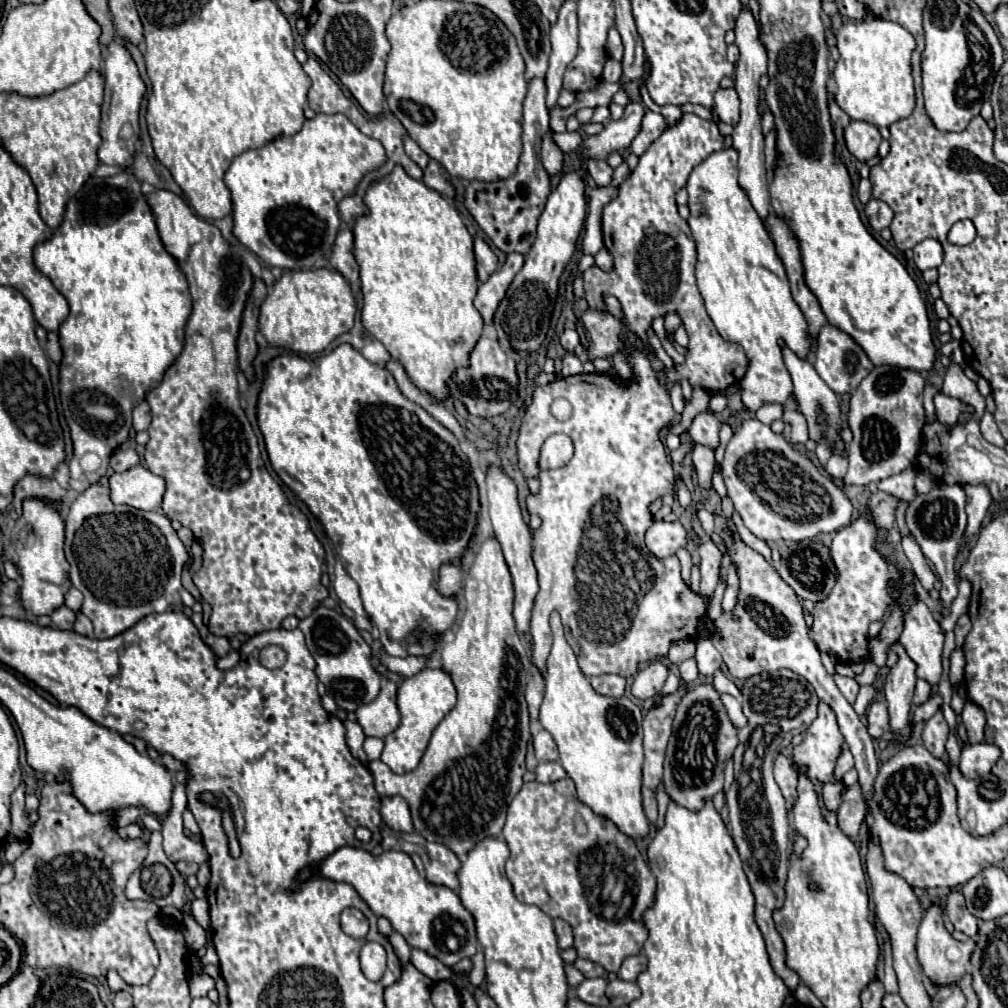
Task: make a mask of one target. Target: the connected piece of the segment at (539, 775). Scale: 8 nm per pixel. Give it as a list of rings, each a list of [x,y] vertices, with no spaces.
[[[540,762],[534,774],[536,774],[536,782],[542,782],[542,784],[566,778],[566,770],[558,762]]]

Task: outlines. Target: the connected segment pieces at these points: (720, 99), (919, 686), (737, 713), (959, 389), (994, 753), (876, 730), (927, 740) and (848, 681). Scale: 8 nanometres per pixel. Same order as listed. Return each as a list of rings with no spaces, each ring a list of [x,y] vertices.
[[[720,88],[714,94],[714,112],[722,122],[736,126],[736,122],[740,120],[740,98],[734,88]]]
[[[918,680],[916,682],[916,690],[914,690],[914,698],[912,698],[912,702],[916,704],[916,706],[920,706],[920,704],[924,704],[926,700],[928,700],[928,696],[930,696],[930,684],[928,682],[924,682],[924,680]]]
[[[725,693],[721,694],[721,700],[733,725],[738,729],[745,726],[747,718],[744,716],[740,702],[737,699],[733,699],[731,695]]]
[[[956,348],[954,354],[952,354],[952,366],[948,368],[946,372],[946,378],[944,378],[944,386],[942,386],[942,392],[946,396],[952,396],[952,398],[958,398],[960,402],[968,404],[972,408],[972,416],[974,420],[980,420],[986,412],[986,402],[982,398],[982,394],[978,392],[976,388],[976,382],[972,382],[970,378],[966,378],[966,374],[960,370],[960,362],[962,362],[962,350]]]
[[[988,742],[980,744],[970,744],[962,746],[962,756],[960,756],[960,772],[964,778],[978,778],[984,776],[992,770],[996,760],[1000,758],[1000,748]]]
[[[872,702],[870,708],[868,708],[868,712],[866,712],[866,716],[868,716],[868,726],[866,726],[868,734],[874,740],[882,738],[882,734],[888,730],[888,722],[890,722],[886,706],[882,702]]]
[[[938,710],[930,720],[926,720],[924,732],[922,732],[922,740],[924,740],[924,746],[932,754],[936,754],[936,758],[942,758],[944,760],[944,744],[946,744],[946,738],[948,738],[948,724],[946,724],[942,712]]]
[[[834,676],[834,682],[836,682],[836,686],[840,688],[840,692],[844,694],[844,698],[850,702],[850,704],[854,704],[856,702],[856,696],[858,696],[858,690],[860,690],[860,686],[858,686],[858,682],[854,680],[854,678],[844,678],[844,676]]]

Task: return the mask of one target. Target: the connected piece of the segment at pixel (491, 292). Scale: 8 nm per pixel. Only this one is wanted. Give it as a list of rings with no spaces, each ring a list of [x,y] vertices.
[[[508,254],[504,266],[500,270],[496,270],[486,282],[482,282],[478,286],[478,292],[476,292],[476,298],[474,298],[474,306],[478,308],[478,312],[482,314],[482,318],[486,322],[492,320],[492,314],[496,312],[496,306],[504,298],[508,284],[512,282],[514,274],[522,268],[522,264],[524,264],[524,256],[522,254]]]

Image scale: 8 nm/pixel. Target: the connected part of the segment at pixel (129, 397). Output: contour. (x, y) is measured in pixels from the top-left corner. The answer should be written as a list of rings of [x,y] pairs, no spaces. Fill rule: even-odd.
[[[126,170],[120,172],[120,174],[116,174],[116,176],[110,176],[110,178],[92,176],[92,178],[86,180],[86,184],[82,186],[82,190],[80,190],[76,196],[72,196],[70,202],[66,204],[64,220],[62,220],[62,224],[52,232],[52,238],[40,242],[40,244],[34,248],[34,264],[38,266],[38,270],[40,270],[42,274],[46,274],[46,276],[52,280],[52,284],[56,286],[56,290],[68,300],[68,306],[70,306],[70,314],[68,314],[68,318],[60,324],[60,330],[58,330],[60,348],[62,348],[62,360],[60,360],[60,398],[62,398],[64,418],[66,418],[66,422],[68,422],[68,426],[70,426],[72,448],[74,448],[74,450],[72,450],[74,456],[72,456],[72,460],[68,462],[68,466],[70,466],[70,488],[76,490],[76,492],[84,492],[88,486],[96,484],[96,482],[104,476],[104,472],[106,472],[106,468],[108,468],[108,458],[110,458],[110,454],[118,448],[118,438],[128,440],[128,432],[130,432],[130,426],[132,426],[132,408],[134,408],[138,402],[142,402],[142,400],[146,398],[146,392],[148,392],[150,388],[154,388],[156,384],[162,382],[166,370],[168,370],[168,368],[176,362],[176,358],[180,356],[180,352],[182,352],[182,348],[184,348],[184,328],[186,328],[186,322],[188,322],[188,318],[190,318],[190,314],[192,314],[192,300],[190,300],[188,282],[186,282],[184,274],[180,272],[176,260],[174,260],[174,258],[164,250],[164,246],[162,246],[162,240],[160,240],[158,228],[156,228],[156,218],[154,218],[154,214],[152,214],[152,210],[150,210],[150,206],[148,206],[148,202],[146,202],[146,198],[144,198],[144,194],[142,194],[140,182],[136,180],[134,174],[130,174],[130,172],[126,172]],[[80,390],[98,390],[98,392],[108,394],[108,396],[120,406],[122,416],[124,416],[124,426],[122,426],[116,434],[110,434],[110,436],[96,436],[96,434],[94,434],[94,436],[88,436],[88,430],[84,430],[84,422],[78,422],[78,420],[70,418],[70,398],[72,398],[74,392],[80,392]],[[88,452],[100,456],[100,462],[102,462],[102,464],[100,464],[100,468],[98,468],[96,472],[86,472],[86,470],[80,466],[82,456],[88,454]]]

